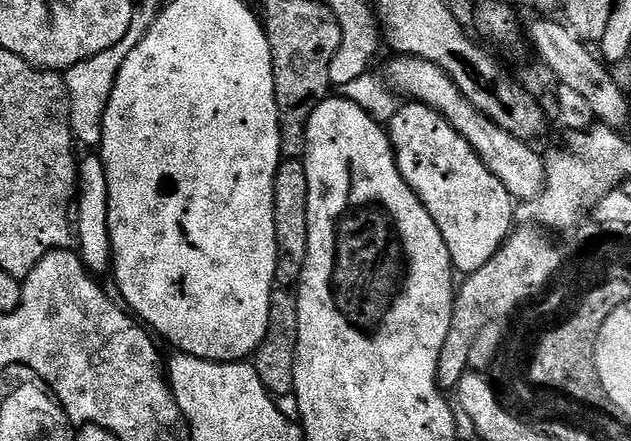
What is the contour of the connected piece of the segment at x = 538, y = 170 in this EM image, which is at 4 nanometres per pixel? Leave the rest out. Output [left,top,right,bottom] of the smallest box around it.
[386,56,546,203]

